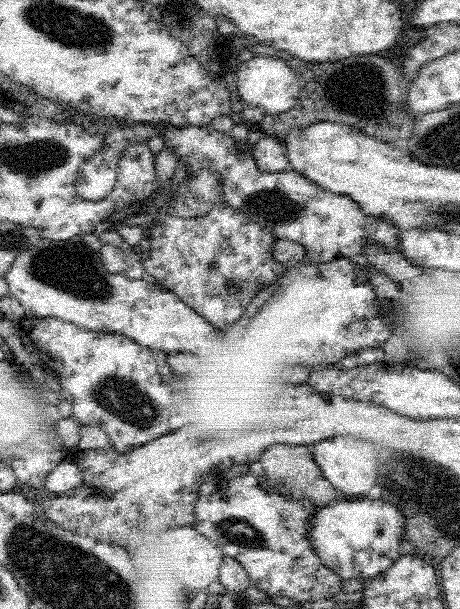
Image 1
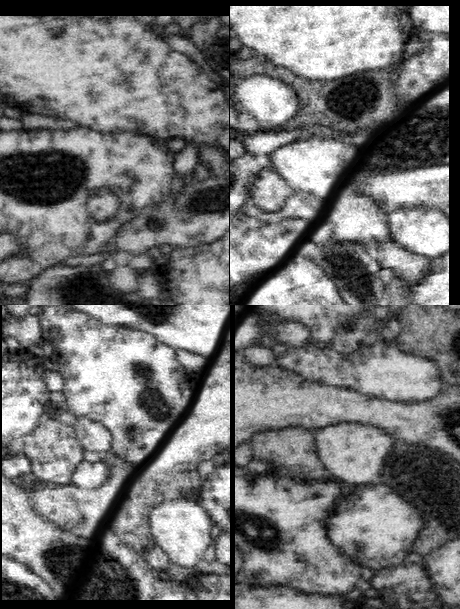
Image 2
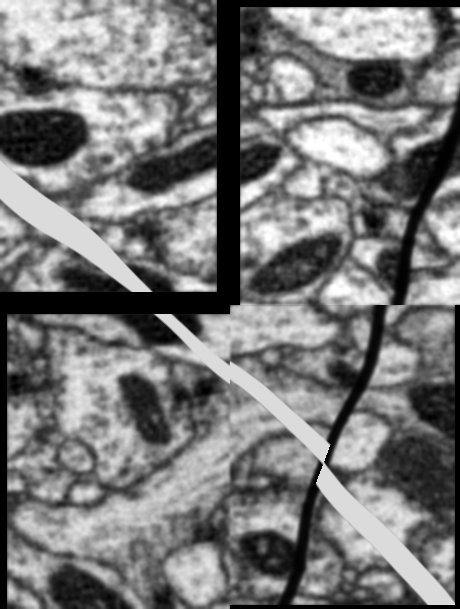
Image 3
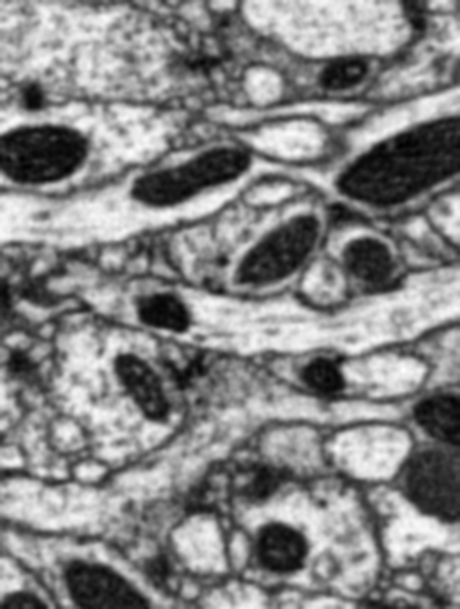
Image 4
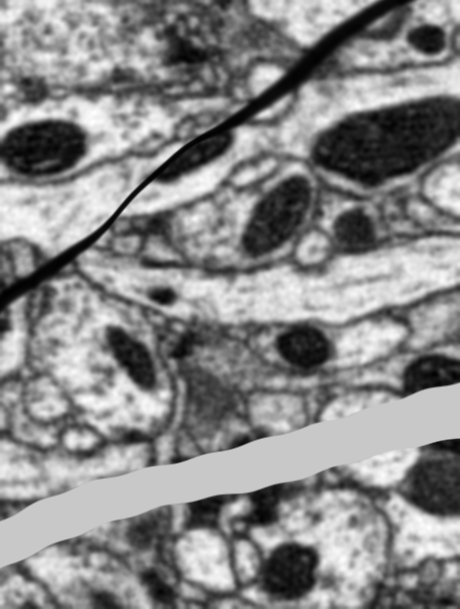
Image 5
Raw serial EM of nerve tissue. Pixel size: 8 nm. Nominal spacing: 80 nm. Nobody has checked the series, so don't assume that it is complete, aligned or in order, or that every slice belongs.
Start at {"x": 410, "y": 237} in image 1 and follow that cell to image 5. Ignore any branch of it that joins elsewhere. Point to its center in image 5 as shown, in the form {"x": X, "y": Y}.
{"x": 453, "y": 187}

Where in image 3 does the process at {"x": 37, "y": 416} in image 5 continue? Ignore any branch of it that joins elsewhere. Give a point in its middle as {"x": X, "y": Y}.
{"x": 75, "y": 458}

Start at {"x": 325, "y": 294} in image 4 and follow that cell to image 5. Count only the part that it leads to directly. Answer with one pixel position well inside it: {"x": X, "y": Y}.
{"x": 315, "y": 247}

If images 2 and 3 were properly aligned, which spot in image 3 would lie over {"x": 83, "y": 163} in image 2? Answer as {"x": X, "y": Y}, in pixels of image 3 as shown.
{"x": 79, "y": 124}

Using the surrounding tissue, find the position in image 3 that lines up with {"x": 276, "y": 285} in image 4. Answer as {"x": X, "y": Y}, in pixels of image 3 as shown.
{"x": 307, "y": 285}

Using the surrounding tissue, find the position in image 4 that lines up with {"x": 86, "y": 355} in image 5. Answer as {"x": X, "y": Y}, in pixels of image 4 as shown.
{"x": 102, "y": 387}

